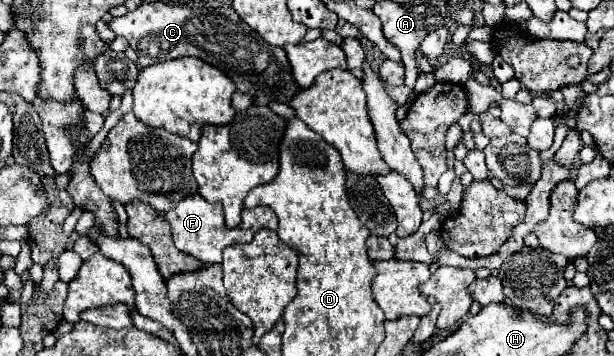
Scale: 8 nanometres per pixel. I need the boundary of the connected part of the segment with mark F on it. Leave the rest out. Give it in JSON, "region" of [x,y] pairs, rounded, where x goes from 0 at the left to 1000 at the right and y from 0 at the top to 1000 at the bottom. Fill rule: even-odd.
{"region":[[[316,545],[316,551],[300,556],[283,590],[274,593],[270,618],[280,635],[280,663],[283,663],[287,697],[293,708],[300,708],[300,713],[309,713],[309,719],[329,730],[332,742],[358,742],[362,736],[362,702],[368,691],[407,680],[423,640],[440,640],[440,646],[450,646],[453,640],[450,601],[436,579],[423,579],[417,590],[397,590],[397,607],[394,607],[391,635],[375,646],[365,629],[365,596],[362,596],[358,567],[342,573],[326,545]]]}

